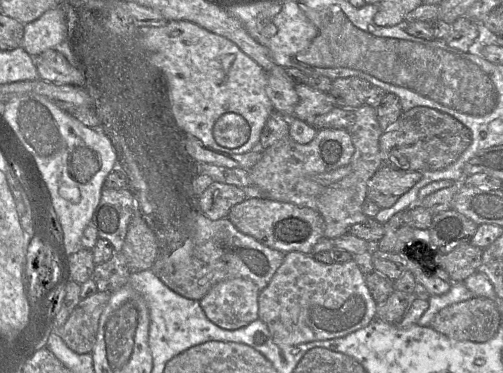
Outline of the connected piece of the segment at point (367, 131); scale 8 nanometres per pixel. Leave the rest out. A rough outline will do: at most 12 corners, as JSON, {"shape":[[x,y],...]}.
{"shape":[[375,107],[357,108],[348,131],[351,172],[317,202],[324,237],[367,219],[367,184],[382,166]]}

